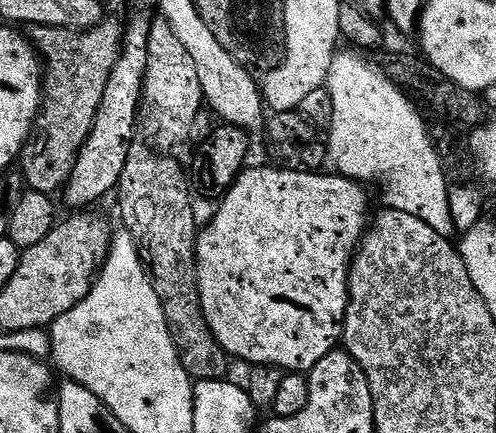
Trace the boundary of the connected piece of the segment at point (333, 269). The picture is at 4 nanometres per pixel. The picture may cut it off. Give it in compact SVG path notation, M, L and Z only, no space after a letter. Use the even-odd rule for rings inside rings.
M248 166L239 173L239 176L235 180L235 185L229 189L227 195L222 197L218 201L219 209L215 212L215 217L207 224L207 229L198 233L195 242L195 267L197 269L197 275L199 278L199 301L203 307L203 316L209 322L211 327L211 333L217 338L219 343L225 351L227 351L228 357L234 358L235 356L239 360L244 360L247 366L266 366L269 368L281 368L284 373L288 372L302 372L304 374L310 373L313 366L317 366L317 362L321 362L321 358L325 358L325 354L336 351L337 345L340 343L343 334L343 319L347 313L347 279L351 273L351 262L355 258L355 250L359 246L360 240L363 239L368 227L369 216L367 220L367 192L362 183L354 180L347 179L346 176L338 174L330 174L331 176L323 176L327 174L320 174L315 170L298 170L294 172L291 168L254 168L254 166Z

